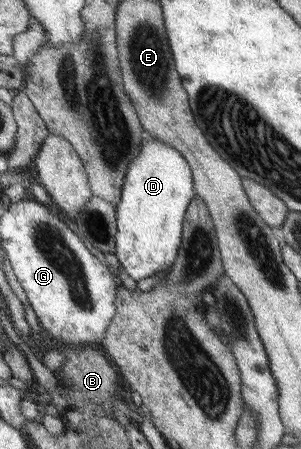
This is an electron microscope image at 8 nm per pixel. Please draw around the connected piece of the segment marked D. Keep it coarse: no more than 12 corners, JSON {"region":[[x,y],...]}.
{"region":[[146,135],[117,203],[134,281],[175,265],[191,166]]}

